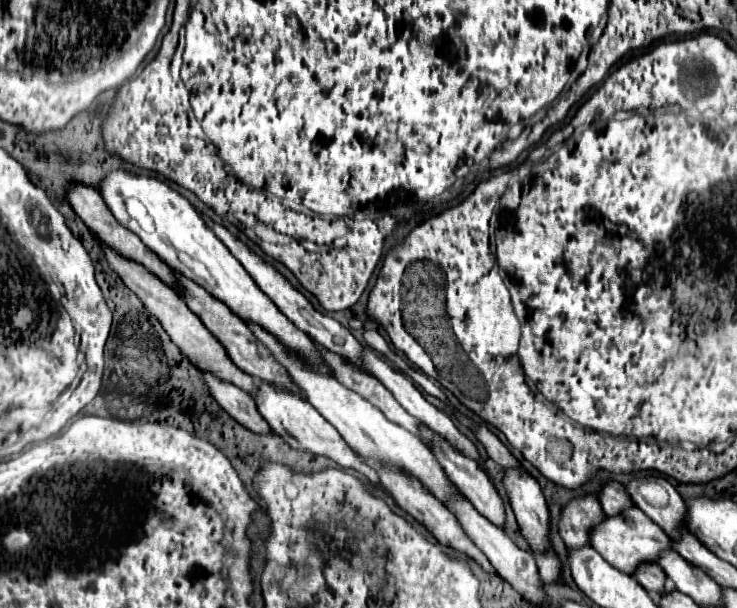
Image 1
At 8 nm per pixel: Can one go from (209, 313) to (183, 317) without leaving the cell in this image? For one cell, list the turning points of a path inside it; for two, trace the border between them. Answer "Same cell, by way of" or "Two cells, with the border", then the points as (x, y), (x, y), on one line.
Two cells, with the border (182, 294), (186, 305), (200, 317), (202, 323), (210, 330), (210, 333), (220, 340), (225, 350)

